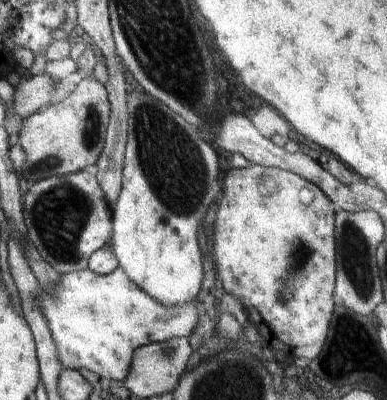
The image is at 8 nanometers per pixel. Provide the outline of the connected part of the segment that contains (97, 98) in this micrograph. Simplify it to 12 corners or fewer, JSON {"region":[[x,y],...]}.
{"region":[[80,78],[20,120],[20,171],[80,172],[103,153],[107,88]]}

